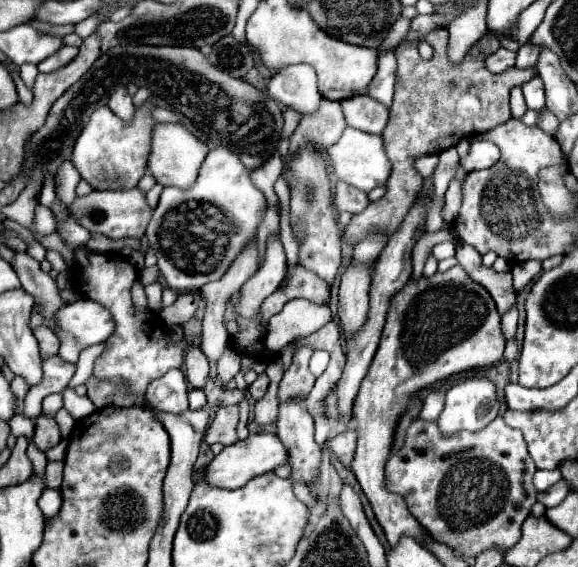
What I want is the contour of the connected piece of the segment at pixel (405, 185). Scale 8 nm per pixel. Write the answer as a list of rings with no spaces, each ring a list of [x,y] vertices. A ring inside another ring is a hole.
[[[447,29],[441,31],[433,31],[427,35],[427,43],[433,47],[433,57],[429,61],[421,59],[417,45],[415,43],[403,43],[397,49],[397,83],[395,83],[395,97],[393,97],[393,105],[391,105],[391,115],[389,115],[389,123],[383,131],[383,143],[385,143],[385,153],[393,165],[393,175],[389,177],[387,183],[387,193],[375,201],[369,203],[369,207],[359,213],[353,215],[351,223],[345,227],[343,237],[355,247],[363,237],[371,235],[371,233],[385,233],[387,237],[393,235],[399,227],[399,223],[405,219],[407,211],[413,205],[413,199],[417,197],[419,189],[423,187],[423,179],[417,175],[417,171],[413,169],[413,159],[421,157],[421,155],[431,155],[431,153],[441,153],[453,145],[457,145],[463,137],[473,137],[479,133],[485,133],[501,123],[507,123],[511,119],[509,113],[509,91],[515,85],[523,85],[529,79],[535,77],[535,69],[517,69],[511,67],[509,71],[501,73],[501,75],[493,75],[485,69],[483,65],[483,57],[465,57],[465,61],[461,65],[451,65],[447,59]]]

